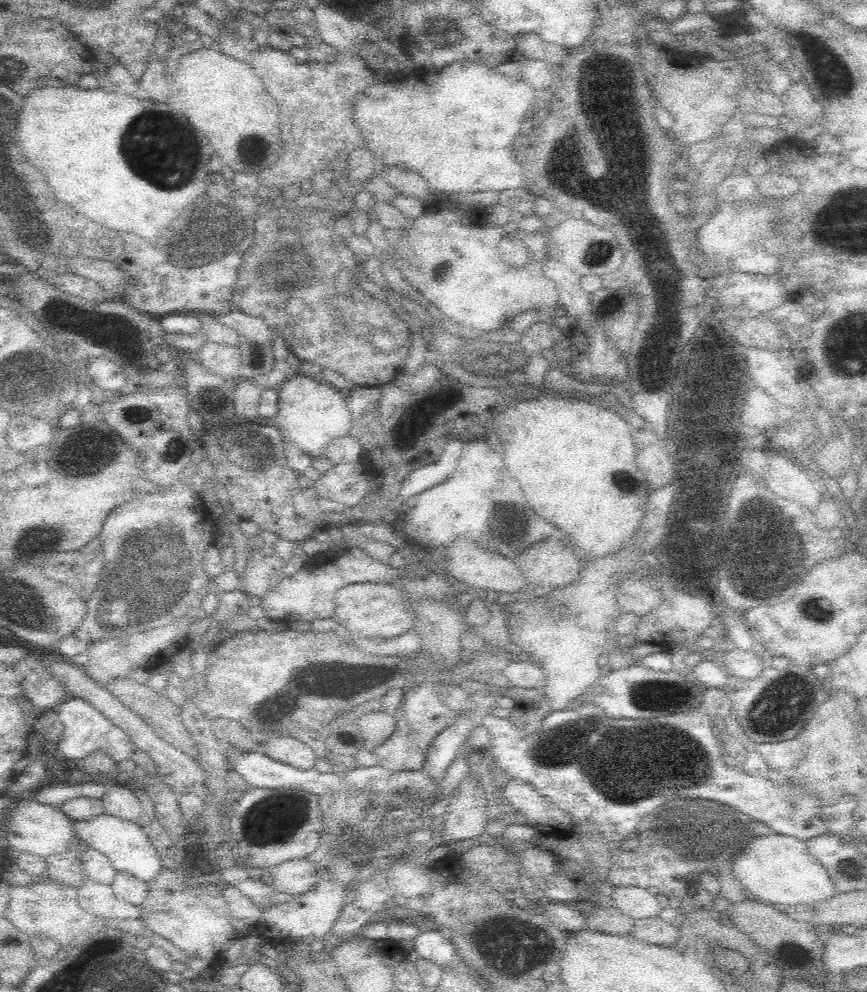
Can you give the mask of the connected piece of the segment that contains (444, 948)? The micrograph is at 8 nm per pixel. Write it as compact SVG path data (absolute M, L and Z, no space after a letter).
M441 929L421 930L408 946L418 952L420 958L426 958L438 966L446 966L456 957L452 940Z

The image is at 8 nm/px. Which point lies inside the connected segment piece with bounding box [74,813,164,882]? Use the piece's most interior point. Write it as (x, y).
(128, 847)

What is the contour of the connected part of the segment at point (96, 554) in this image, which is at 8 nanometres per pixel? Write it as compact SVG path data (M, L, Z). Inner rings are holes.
M90 540L90 544L82 550L52 554L44 566L44 576L58 580L76 590L76 594L86 600L98 588L102 580L104 554L100 548L100 540Z

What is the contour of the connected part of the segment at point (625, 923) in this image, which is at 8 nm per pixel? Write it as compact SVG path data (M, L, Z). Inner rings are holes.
M596 904L591 911L585 914L585 917L588 929L608 934L631 932L635 922L635 919L629 916L622 916L622 913L616 908L611 911L604 910L597 907Z

